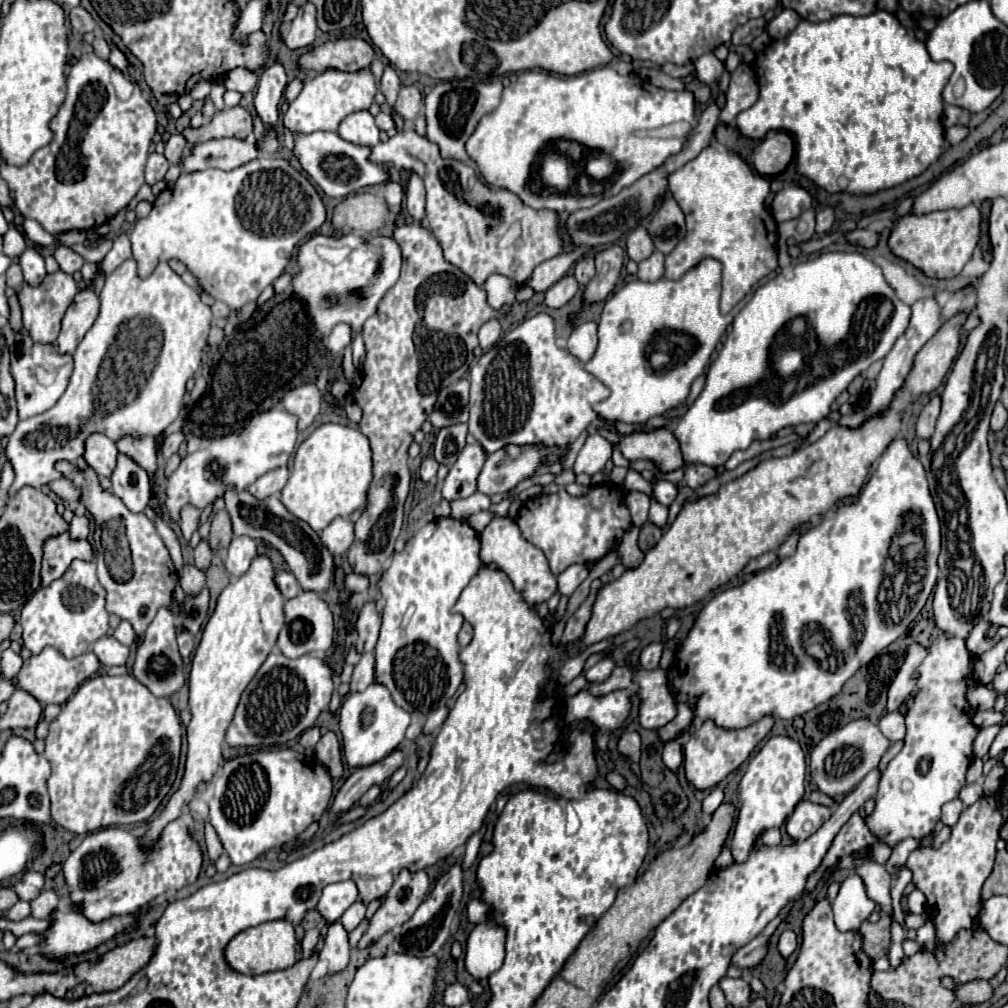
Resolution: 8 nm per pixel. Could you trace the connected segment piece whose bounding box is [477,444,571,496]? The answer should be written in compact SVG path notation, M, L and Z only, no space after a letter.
M507 444L505 448L499 448L497 452L489 454L487 456L487 462L479 474L479 482L477 482L477 490L487 494L487 496L493 496L493 494L503 494L503 492L509 492L511 488L515 488L519 482L527 480L527 478L533 478L537 474L539 468L543 466L553 466L561 460L567 458L571 446L567 448L559 448L559 446L543 446L543 444L533 444L533 446L515 446L515 444Z

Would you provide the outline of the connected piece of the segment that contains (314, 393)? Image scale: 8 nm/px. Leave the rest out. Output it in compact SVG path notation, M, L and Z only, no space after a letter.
M303 384L299 388L289 390L283 396L281 406L287 412L295 414L299 418L299 430L305 430L311 426L311 422L321 410L321 392L315 384Z

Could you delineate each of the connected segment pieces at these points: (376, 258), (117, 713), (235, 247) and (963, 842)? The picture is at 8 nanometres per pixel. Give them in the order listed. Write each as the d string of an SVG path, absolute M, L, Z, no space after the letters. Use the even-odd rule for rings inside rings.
M341 234L341 236L313 236L305 242L299 252L297 260L301 264L299 274L293 278L293 294L305 300L309 316L315 324L315 336L327 338L331 328L339 322L345 322L353 328L353 332L361 332L363 322L375 314L379 300L383 294L399 280L401 270L401 248L393 238L369 238L365 240L359 234Z
M99 674L95 678L89 678L65 702L61 714L51 722L49 734L45 738L45 758L53 768L47 780L51 796L51 818L59 826L75 834L91 834L99 828L107 828L113 824L137 824L149 820L175 782L179 766L179 750L181 750L181 720L167 698L155 698L149 692L149 688L133 680L133 674L125 676ZM145 762L147 768L151 766L161 768L161 782L157 784L157 794L149 794L149 798L143 798L143 804L133 804L133 808L129 810L123 806L123 794L127 784L133 780L137 770L143 768Z
M257 156L249 164L243 164L231 172L211 168L193 174L181 174L157 196L151 214L143 220L137 220L129 238L133 246L133 258L139 266L139 276L149 276L161 260L177 258L199 280L207 294L231 308L241 308L249 300L255 300L285 272L301 240L315 234L323 222L325 206L309 178L295 170L285 158Z
M983 796L961 812L947 842L939 848L921 846L907 858L905 866L913 870L911 882L927 898L927 914L933 920L941 918L941 928L937 928L937 938L941 942L951 942L961 928L971 928L975 924L981 908L981 888L993 870L997 852L995 842L1001 824L1003 816L999 812L999 800L995 796Z

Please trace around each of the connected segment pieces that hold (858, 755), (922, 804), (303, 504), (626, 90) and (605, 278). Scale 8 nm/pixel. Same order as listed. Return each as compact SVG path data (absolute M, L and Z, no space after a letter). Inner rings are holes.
M853 720L847 726L825 736L809 756L809 772L817 788L827 796L845 796L849 794L867 772L877 768L883 752L889 748L889 740L881 734L879 726L871 720Z
M939 636L929 646L929 652L919 668L917 692L913 696L913 704L909 708L905 708L905 704L901 706L901 712L905 712L905 726L907 726L905 744L883 772L875 798L877 806L873 814L865 818L869 830L889 846L895 846L899 840L905 840L909 836L913 838L927 836L939 822L941 806L945 802L955 800L959 790L965 786L965 772L973 760L973 742L979 734L979 728L973 722L975 708L965 696L967 688L973 684L971 674L973 674L973 656L967 650L965 640L957 636Z
M323 424L299 444L291 478L281 490L281 502L293 516L305 520L315 532L321 532L337 516L349 518L359 506L365 506L371 478L371 448L367 438L357 428Z
M607 66L577 76L525 70L503 90L499 106L479 120L473 136L465 142L465 150L489 186L517 194L535 210L547 208L555 212L573 212L579 208L591 208L599 200L615 196L641 176L661 168L667 158L683 150L692 132L685 126L697 126L695 98L687 90L667 92L643 82L637 74L621 76ZM559 138L575 140L585 148L585 158L579 166L583 166L591 180L603 184L599 194L573 194L571 186L577 176L577 166L573 166L567 156L551 152L541 156L543 148ZM535 160L541 162L539 174L545 184L541 194L533 194L527 188Z
M613 244L601 252L595 254L595 264L597 264L597 274L593 280L585 286L583 292L583 304L597 304L605 300L611 290L615 288L621 268L623 268L623 250L619 244Z

